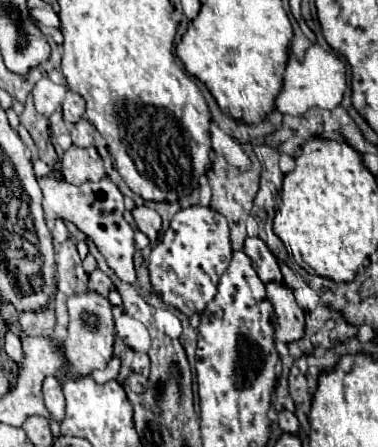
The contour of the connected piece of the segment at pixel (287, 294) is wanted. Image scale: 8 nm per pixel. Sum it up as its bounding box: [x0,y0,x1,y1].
[267,283,305,343]

